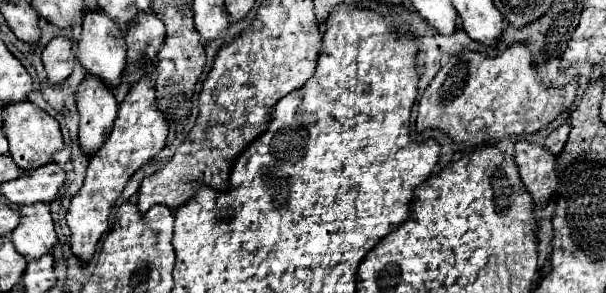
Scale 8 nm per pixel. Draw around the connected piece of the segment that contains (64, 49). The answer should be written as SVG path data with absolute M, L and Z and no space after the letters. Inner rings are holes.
M54 37L44 49L42 49L42 63L48 73L50 83L64 81L76 63L76 57L72 53L72 41L66 37Z

